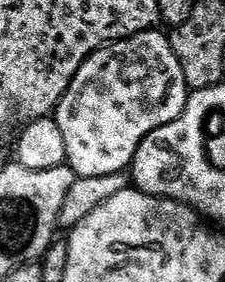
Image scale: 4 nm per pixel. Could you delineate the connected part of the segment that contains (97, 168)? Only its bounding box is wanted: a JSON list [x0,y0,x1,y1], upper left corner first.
[56,31,188,178]

